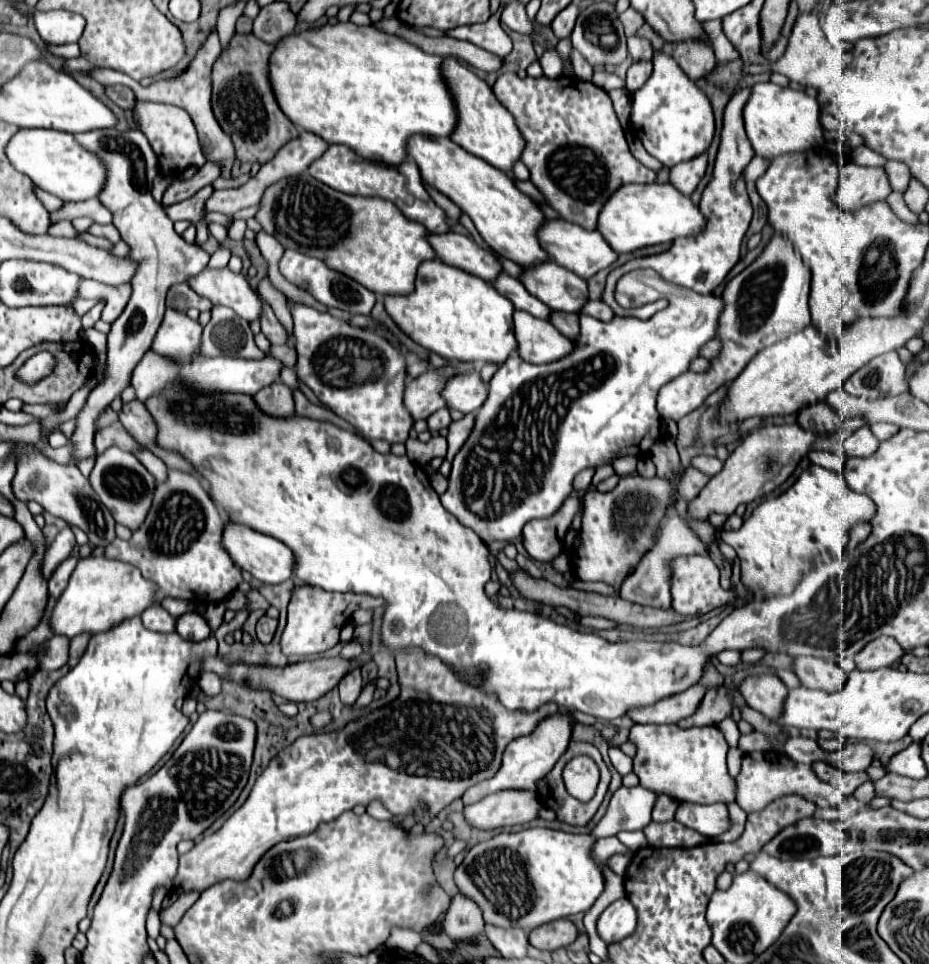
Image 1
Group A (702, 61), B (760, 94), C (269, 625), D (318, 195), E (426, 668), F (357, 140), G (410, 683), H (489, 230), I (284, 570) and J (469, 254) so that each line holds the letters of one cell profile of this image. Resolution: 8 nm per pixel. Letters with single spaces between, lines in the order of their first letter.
A
B
C
D
E G
F
H
I
J

